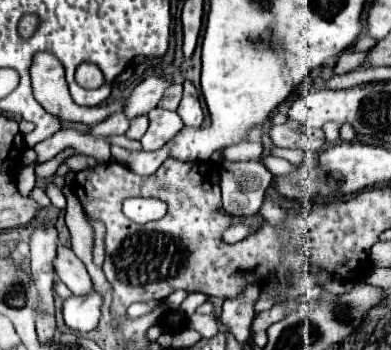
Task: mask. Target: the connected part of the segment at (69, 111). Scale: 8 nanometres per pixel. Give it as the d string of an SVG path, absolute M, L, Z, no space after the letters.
M37 53L33 59L33 69L31 69L31 81L33 81L33 93L35 99L43 105L45 111L53 113L55 117L59 117L61 121L79 121L79 123L87 123L87 125L95 125L103 119L107 119L111 113L121 111L123 103L111 103L111 105L97 105L97 107L81 107L75 105L69 89L67 89L67 81L65 81L65 69L59 63L57 57L49 55L49 53Z

